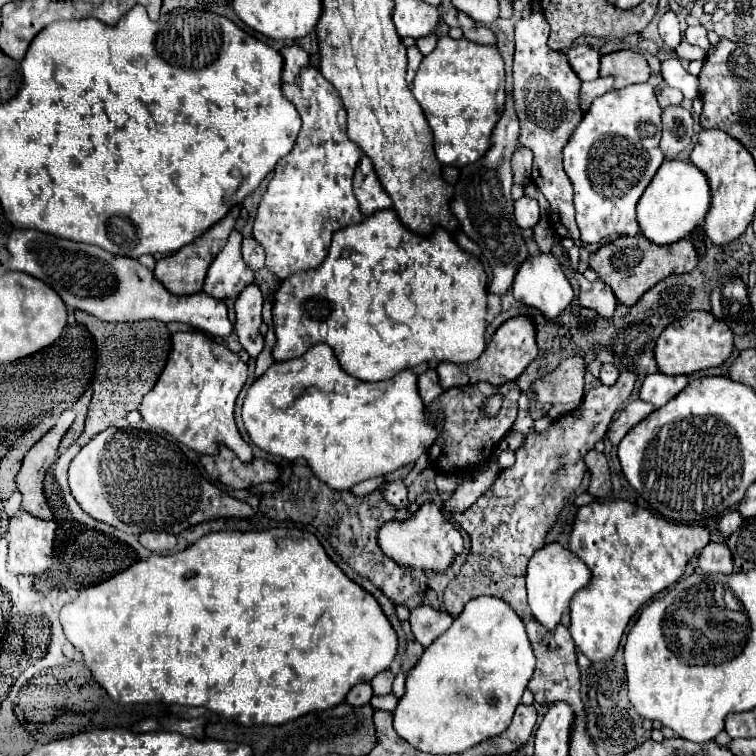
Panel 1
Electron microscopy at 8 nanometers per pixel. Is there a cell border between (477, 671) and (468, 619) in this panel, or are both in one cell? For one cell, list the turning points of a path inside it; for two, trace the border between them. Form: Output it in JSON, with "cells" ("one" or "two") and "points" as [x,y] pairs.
{"cells":"one","points":[[492,661],[487,643]]}

